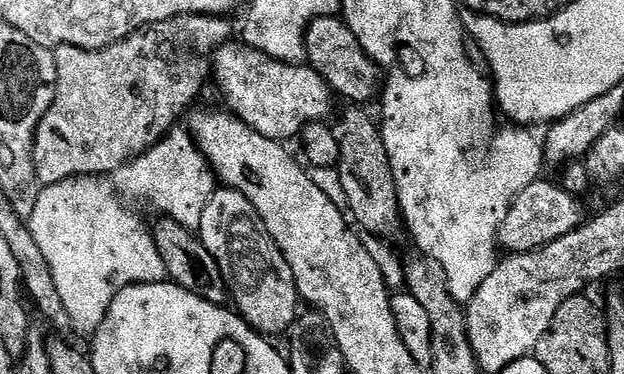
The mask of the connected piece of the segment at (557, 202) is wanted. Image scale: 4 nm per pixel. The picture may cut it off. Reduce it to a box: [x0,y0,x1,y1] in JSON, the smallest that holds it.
[500,178,584,254]

